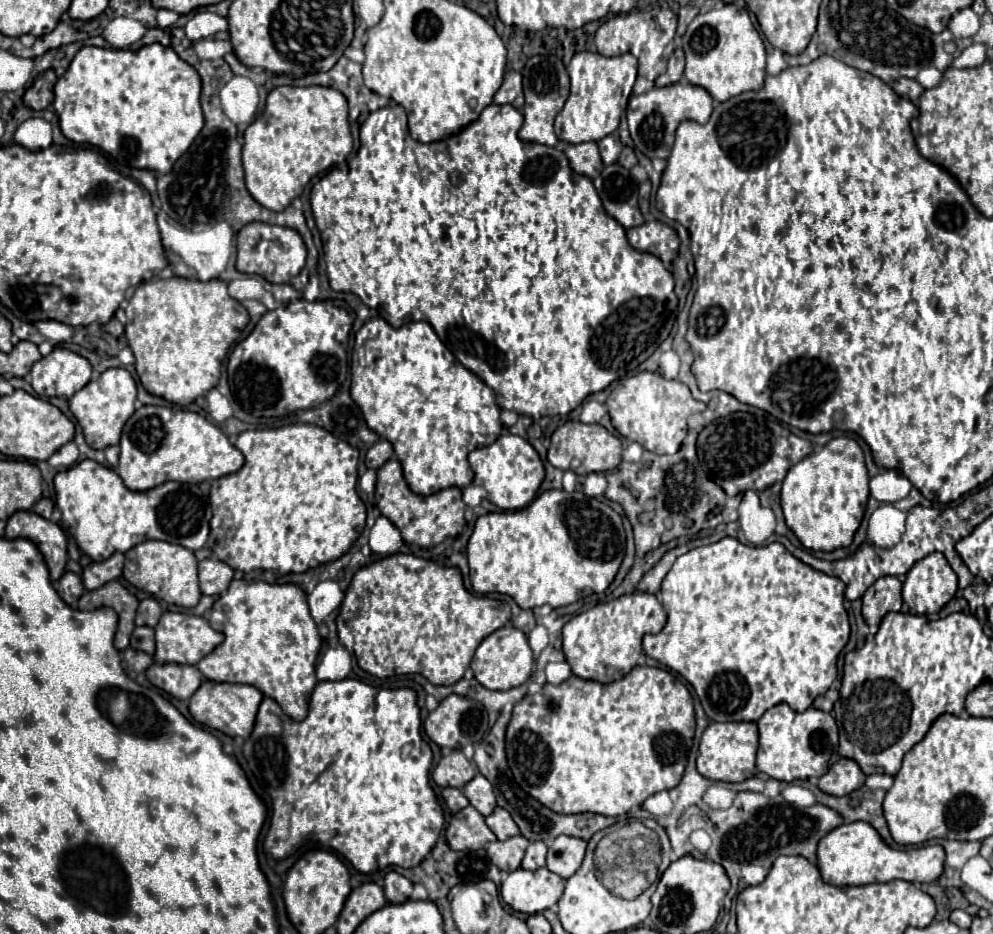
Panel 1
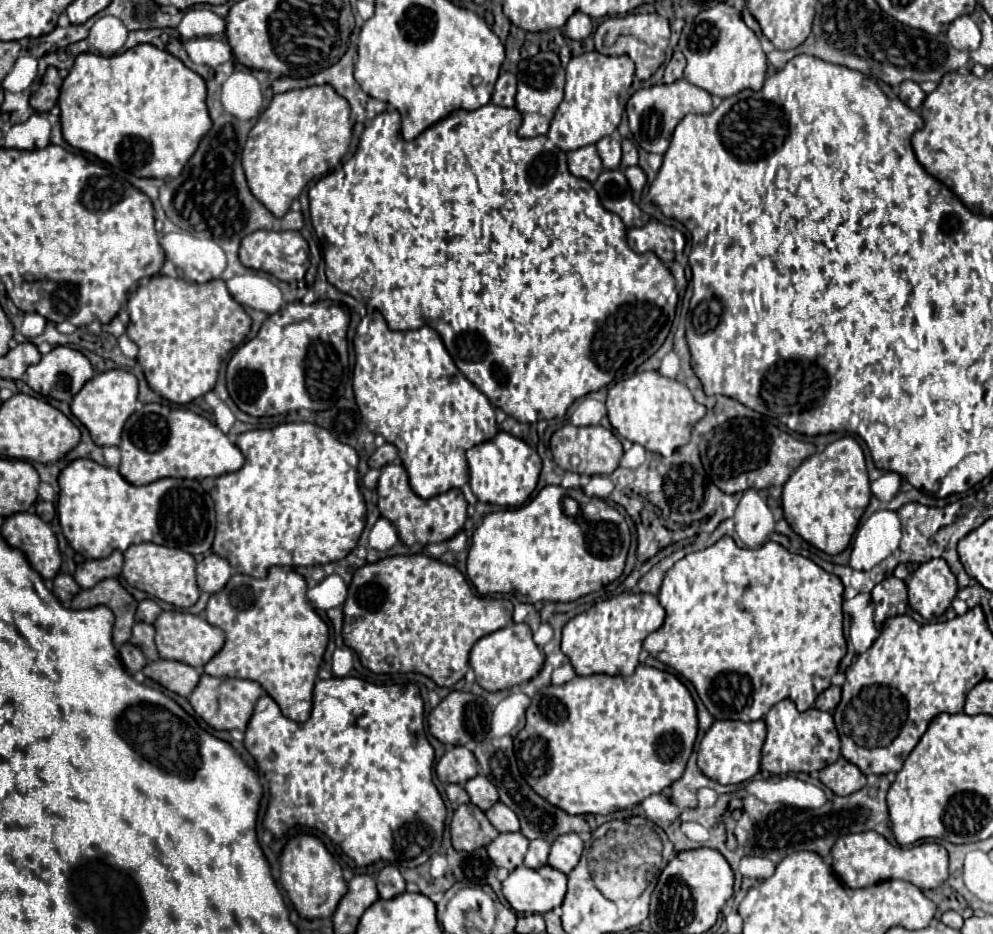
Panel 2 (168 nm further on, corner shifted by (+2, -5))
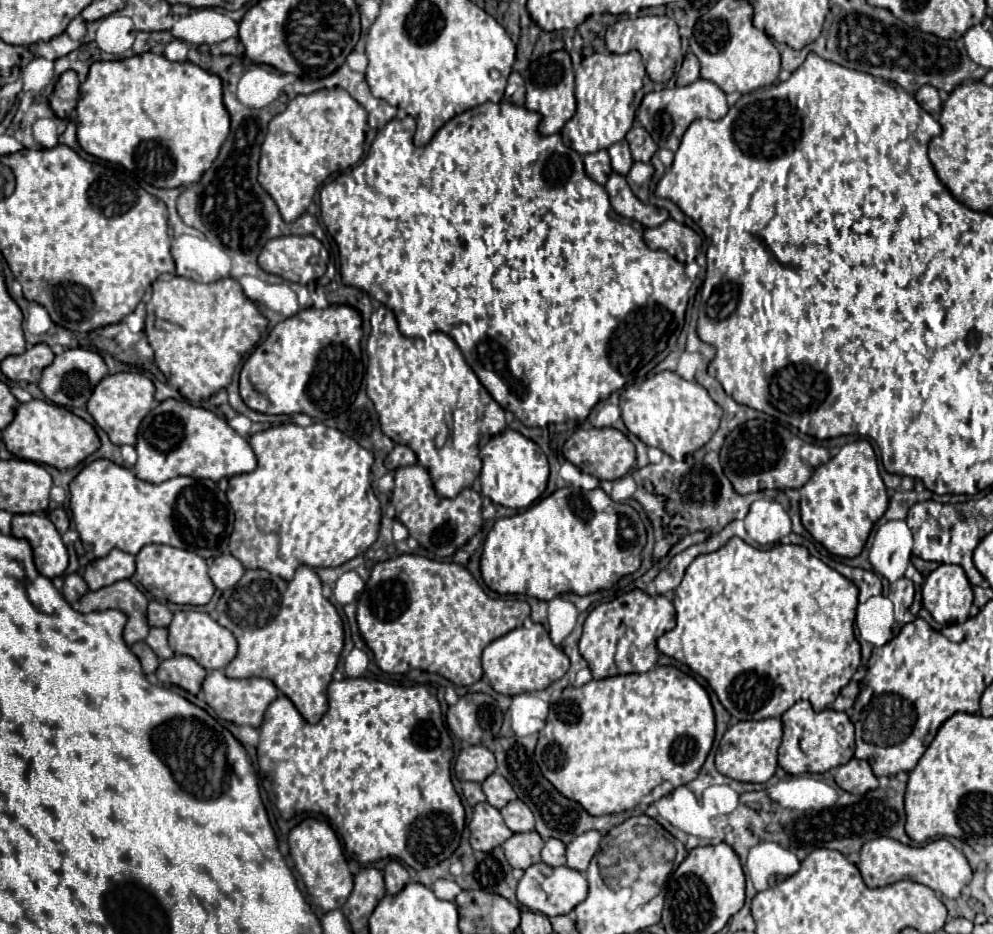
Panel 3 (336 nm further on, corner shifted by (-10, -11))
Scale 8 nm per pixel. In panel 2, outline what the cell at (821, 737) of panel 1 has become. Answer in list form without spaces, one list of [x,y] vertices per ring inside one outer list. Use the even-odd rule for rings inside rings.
[[[782,700],[770,708],[764,716],[766,722],[766,742],[762,746],[762,768],[772,776],[788,774],[788,772],[820,772],[828,764],[836,762],[840,756],[840,738],[834,726],[834,720],[828,712],[810,708],[806,712],[798,712],[794,702]]]

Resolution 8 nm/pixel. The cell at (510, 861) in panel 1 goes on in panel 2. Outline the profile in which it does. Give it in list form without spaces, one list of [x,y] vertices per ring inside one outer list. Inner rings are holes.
[[[522,832],[514,834],[500,834],[494,842],[486,846],[490,860],[498,868],[506,868],[508,872],[516,870],[524,862],[524,854],[528,850],[528,840]]]

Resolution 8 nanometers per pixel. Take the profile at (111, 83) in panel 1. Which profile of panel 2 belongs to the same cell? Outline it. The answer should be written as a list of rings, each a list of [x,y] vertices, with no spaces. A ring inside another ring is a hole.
[[[138,44],[132,50],[102,58],[98,54],[78,54],[74,66],[60,88],[60,122],[64,140],[78,150],[120,166],[142,178],[176,178],[190,160],[212,120],[206,108],[204,80],[186,68],[176,56],[152,44]]]

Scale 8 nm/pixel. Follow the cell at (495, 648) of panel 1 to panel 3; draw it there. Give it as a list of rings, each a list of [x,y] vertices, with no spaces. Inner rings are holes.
[[[532,624],[528,628],[526,626],[514,628],[502,638],[490,642],[482,654],[482,666],[484,666],[484,674],[488,676],[496,692],[506,694],[506,696],[516,696],[522,692],[544,690],[552,682],[560,680],[566,674],[570,660],[562,648],[552,644],[542,624]]]

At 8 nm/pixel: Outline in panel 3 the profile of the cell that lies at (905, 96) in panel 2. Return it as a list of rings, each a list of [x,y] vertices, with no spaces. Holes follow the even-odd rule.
[[[922,86],[922,88],[916,92],[916,100],[918,100],[918,104],[922,104],[922,108],[926,108],[926,112],[930,112],[932,116],[938,116],[940,110],[942,110],[942,100],[940,100],[936,88]]]

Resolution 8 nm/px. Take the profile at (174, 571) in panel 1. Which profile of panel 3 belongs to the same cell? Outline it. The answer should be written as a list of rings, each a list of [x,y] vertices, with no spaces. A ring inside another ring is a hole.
[[[150,544],[144,546],[136,554],[136,572],[134,578],[156,598],[168,600],[174,604],[190,604],[200,606],[208,604],[214,594],[214,584],[208,576],[206,560],[190,550],[180,550],[174,546],[162,546],[162,544]]]

